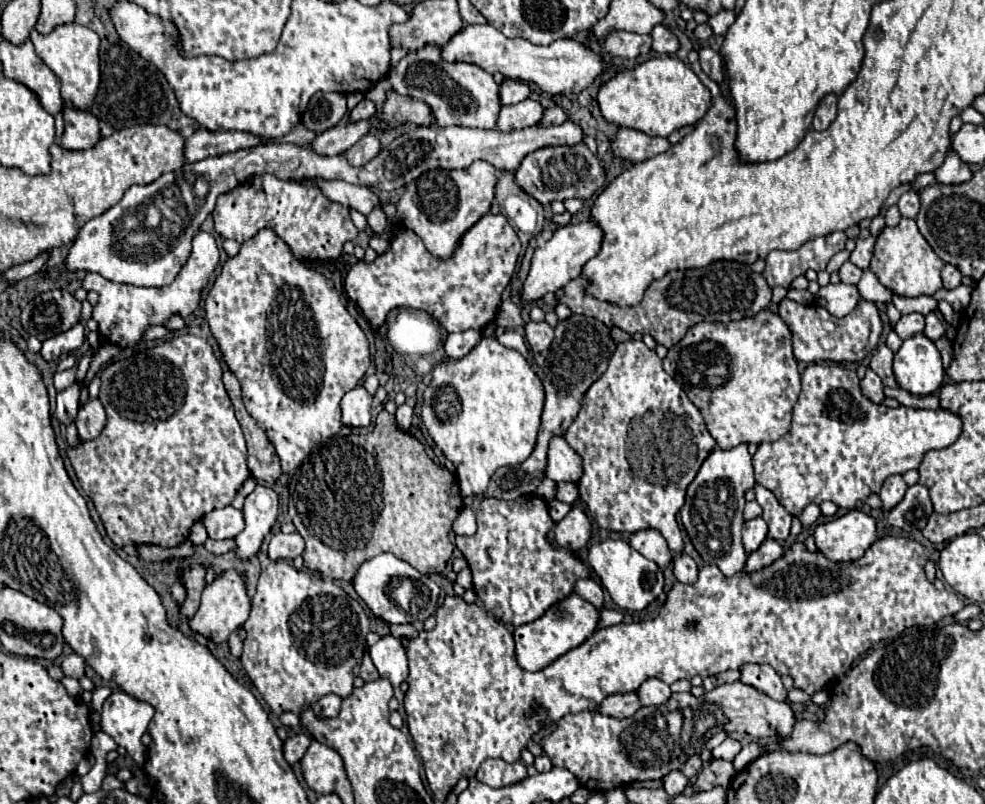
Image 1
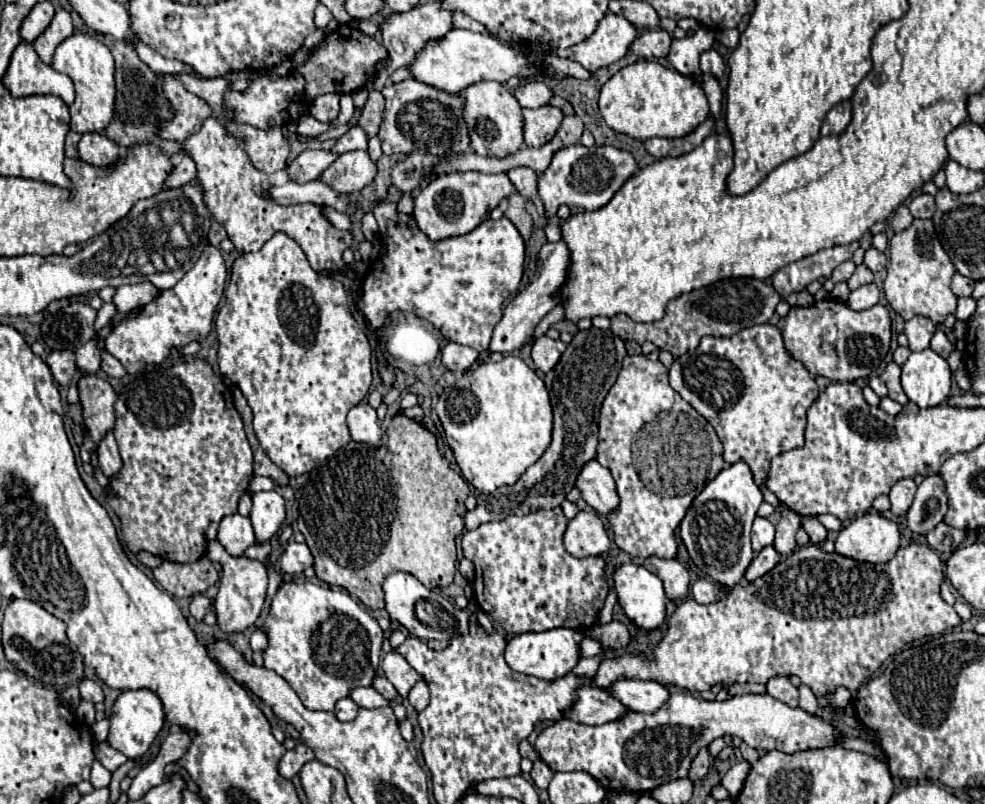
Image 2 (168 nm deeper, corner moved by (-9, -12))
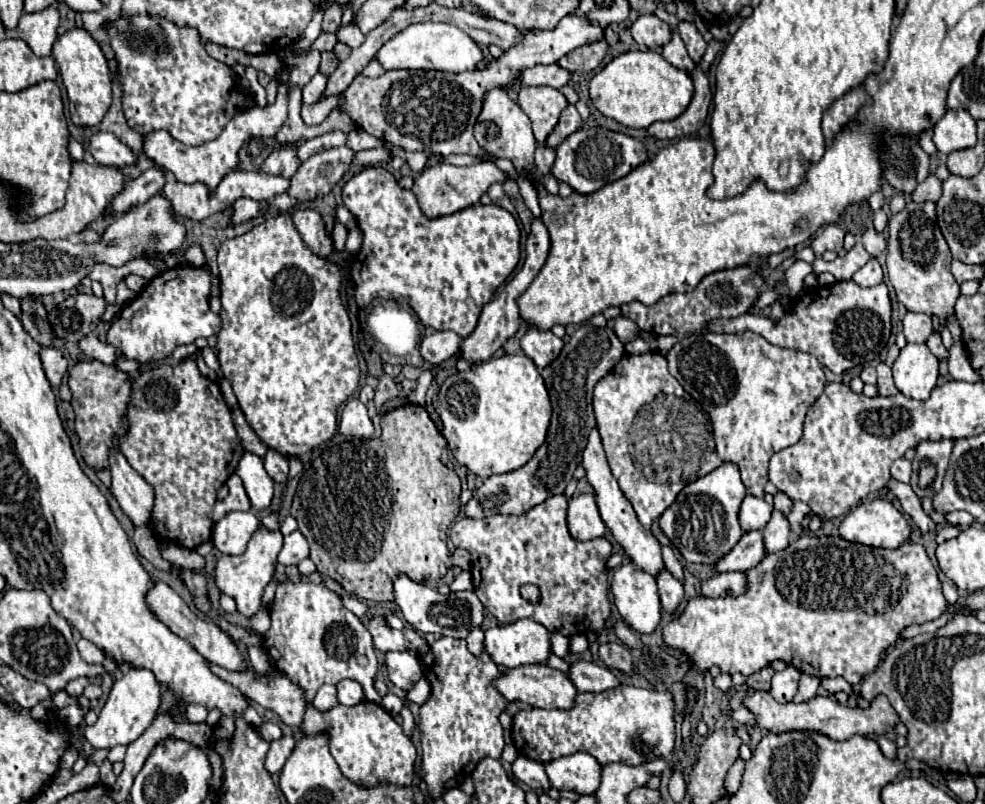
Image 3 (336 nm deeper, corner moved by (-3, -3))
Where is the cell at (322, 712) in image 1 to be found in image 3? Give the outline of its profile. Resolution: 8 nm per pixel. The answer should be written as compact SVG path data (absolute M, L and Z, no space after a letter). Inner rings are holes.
M344 680L338 684L338 702L342 706L356 706L364 700L364 694L360 690L360 684L358 682L352 682L352 680Z

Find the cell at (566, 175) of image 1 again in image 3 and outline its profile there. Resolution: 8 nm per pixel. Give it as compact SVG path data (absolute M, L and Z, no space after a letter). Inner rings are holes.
M600 126L580 128L576 134L570 134L558 148L556 160L552 164L552 174L558 182L566 182L578 194L592 194L606 184L626 176L630 170L640 166L646 160L646 148L636 138L612 132Z

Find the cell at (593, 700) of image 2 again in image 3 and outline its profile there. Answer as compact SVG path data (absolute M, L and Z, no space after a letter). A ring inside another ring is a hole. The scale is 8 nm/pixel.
M546 664L544 666L520 666L514 670L504 670L504 678L500 678L500 682L496 682L496 688L508 700L520 700L524 704L546 708L546 710L552 710L552 706L556 706L560 710L570 710L570 708L574 708L576 696L580 694L578 688L572 684L572 680L564 672L554 670Z

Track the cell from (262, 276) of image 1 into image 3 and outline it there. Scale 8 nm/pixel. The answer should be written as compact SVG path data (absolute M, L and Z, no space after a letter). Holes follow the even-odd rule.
M276 214L266 218L262 224L254 226L250 232L226 240L220 250L218 250L218 278L220 278L220 318L222 318L222 330L218 332L218 360L220 360L220 370L224 374L224 378L230 380L234 394L238 398L238 404L246 416L246 422L250 424L250 428L258 434L258 438L272 450L280 452L282 456L302 456L308 450L328 442L330 438L334 438L336 430L338 430L338 406L352 396L352 392L358 388L358 378L360 378L360 364L358 364L358 356L356 356L356 348L354 348L354 340L352 340L352 332L350 332L350 318L348 312L342 306L340 300L340 274L338 268L324 260L314 256L302 242L298 230L294 228L292 220L288 214Z

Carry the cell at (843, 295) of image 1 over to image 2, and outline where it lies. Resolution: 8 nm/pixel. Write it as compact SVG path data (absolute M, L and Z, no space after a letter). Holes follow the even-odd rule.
M868 283L866 287L860 287L860 289L852 291L850 297L848 297L848 305L856 311L868 309L868 307L876 305L878 301L880 301L880 291L878 291L876 283Z

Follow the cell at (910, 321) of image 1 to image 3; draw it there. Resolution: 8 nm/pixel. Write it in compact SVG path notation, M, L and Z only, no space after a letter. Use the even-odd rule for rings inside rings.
M908 312L902 320L902 332L908 342L926 342L926 338L932 334L932 320L926 314Z

